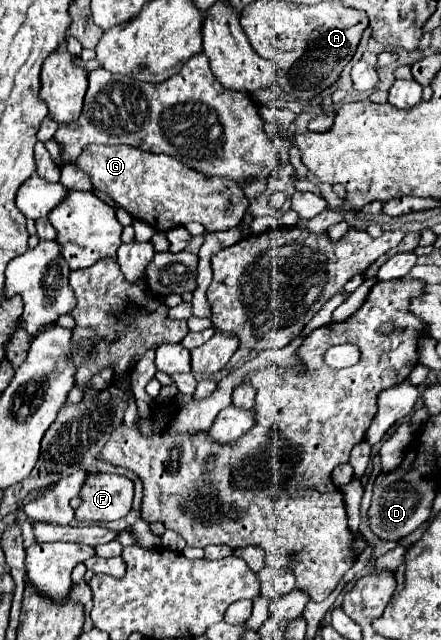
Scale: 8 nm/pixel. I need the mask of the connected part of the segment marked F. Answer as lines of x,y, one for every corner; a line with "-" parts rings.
87,474
77,496
81,498
77,520
111,522
129,514
133,482
117,474

